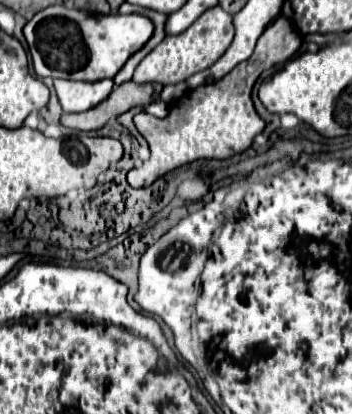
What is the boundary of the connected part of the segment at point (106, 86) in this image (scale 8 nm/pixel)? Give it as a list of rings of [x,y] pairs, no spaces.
[[[55,80],[55,90],[65,112],[85,112],[103,102],[111,94],[113,80],[99,82]]]

